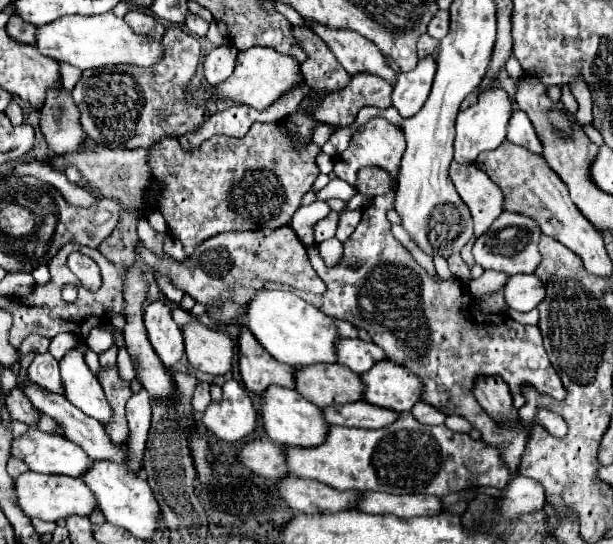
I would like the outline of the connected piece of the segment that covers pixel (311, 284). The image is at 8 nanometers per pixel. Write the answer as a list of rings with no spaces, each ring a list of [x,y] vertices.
[[[281,226],[277,230],[247,230],[247,232],[221,232],[203,240],[191,256],[183,262],[163,254],[155,254],[137,242],[137,260],[141,260],[155,276],[167,276],[173,286],[191,294],[197,302],[209,306],[209,316],[215,322],[231,322],[233,316],[243,312],[255,290],[263,288],[267,280],[283,282],[289,288],[323,294],[327,290],[325,282],[313,270],[303,244],[299,242],[291,226]]]

